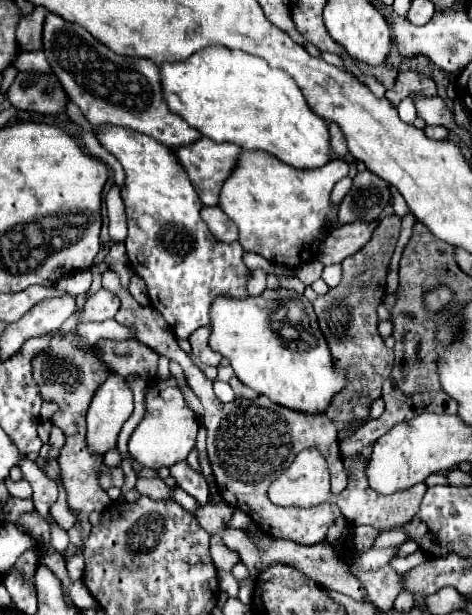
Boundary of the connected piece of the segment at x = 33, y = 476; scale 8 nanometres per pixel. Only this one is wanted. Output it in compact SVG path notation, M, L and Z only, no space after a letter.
M24 459L20 463L20 469L24 473L24 479L32 485L34 489L34 507L38 513L44 513L44 507L52 507L58 499L58 487L52 479L48 479L38 467L34 461L30 459Z

